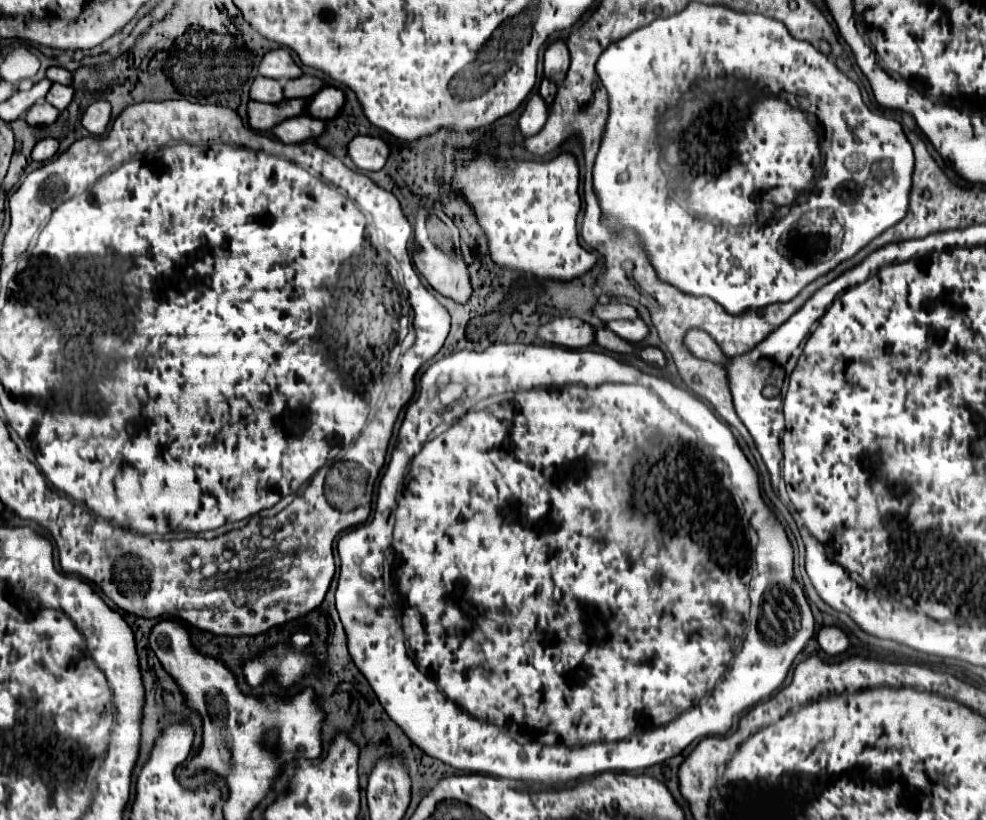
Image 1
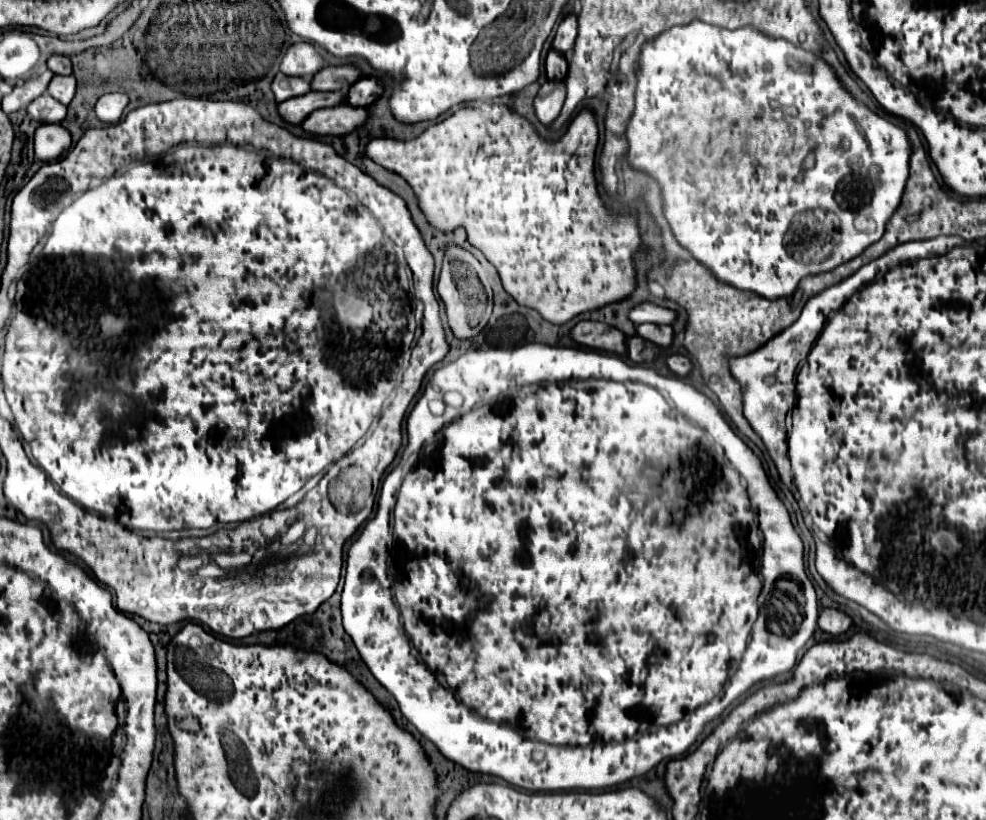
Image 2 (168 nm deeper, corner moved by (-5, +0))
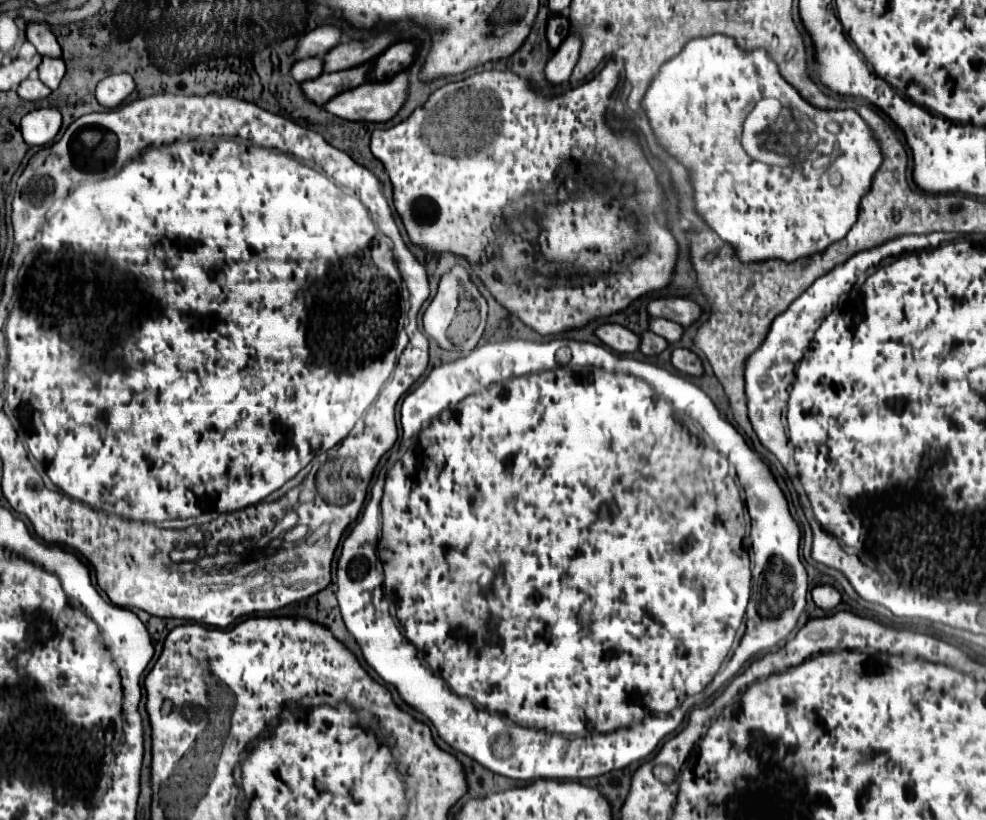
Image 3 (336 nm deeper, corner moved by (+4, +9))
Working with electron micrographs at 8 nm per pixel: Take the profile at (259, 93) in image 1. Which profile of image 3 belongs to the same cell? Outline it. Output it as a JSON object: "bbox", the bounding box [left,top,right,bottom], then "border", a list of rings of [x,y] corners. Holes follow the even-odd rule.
{"bbox":[292,58,324,82],"border":[[[306,58],[306,60],[298,60],[296,66],[292,66],[292,76],[298,82],[318,78],[322,72],[324,72],[324,58]]]}

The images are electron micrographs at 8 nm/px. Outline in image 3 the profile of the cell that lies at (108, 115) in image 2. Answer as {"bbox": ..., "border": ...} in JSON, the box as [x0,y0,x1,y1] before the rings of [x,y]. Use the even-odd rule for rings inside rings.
{"bbox":[96,72,136,108],"border":[[[126,72],[114,74],[114,76],[108,76],[98,82],[96,98],[102,106],[116,108],[118,104],[122,104],[126,100],[126,96],[130,96],[134,92],[134,88],[136,88],[136,84],[130,74],[126,74]]]}

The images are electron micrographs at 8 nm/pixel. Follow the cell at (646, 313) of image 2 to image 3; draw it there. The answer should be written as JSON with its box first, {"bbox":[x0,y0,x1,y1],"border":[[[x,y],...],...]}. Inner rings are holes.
{"bbox":[648,298,702,328],"border":[[[662,298],[648,304],[652,318],[666,318],[684,328],[694,324],[702,316],[702,308],[688,298]]]}

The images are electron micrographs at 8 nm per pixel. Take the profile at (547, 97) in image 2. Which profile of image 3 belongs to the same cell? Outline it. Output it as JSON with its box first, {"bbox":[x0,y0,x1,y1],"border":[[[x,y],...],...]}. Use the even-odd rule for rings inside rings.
{"bbox":[546,34,582,84],"border":[[[570,34],[560,48],[556,50],[556,54],[552,56],[552,60],[546,66],[546,78],[550,84],[560,84],[566,82],[580,58],[580,48],[582,48],[582,40],[576,38],[576,34]]]}

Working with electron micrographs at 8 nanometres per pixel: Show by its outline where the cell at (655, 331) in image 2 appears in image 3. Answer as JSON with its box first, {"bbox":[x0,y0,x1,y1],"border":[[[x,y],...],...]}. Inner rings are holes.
{"bbox":[650,318,684,344],"border":[[[652,318],[652,320],[650,320],[650,330],[656,332],[658,336],[666,338],[670,344],[672,344],[672,342],[678,342],[678,340],[682,338],[682,332],[684,332],[684,328],[682,328],[680,324],[670,322],[670,320],[666,320],[666,318]]]}

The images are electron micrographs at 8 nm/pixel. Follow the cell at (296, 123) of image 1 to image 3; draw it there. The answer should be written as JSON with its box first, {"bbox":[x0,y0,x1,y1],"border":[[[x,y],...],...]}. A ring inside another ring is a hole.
{"bbox":[324,70,408,122],"border":[[[400,70],[386,82],[364,82],[352,90],[346,90],[344,94],[338,94],[328,102],[324,108],[344,120],[354,120],[354,122],[388,122],[398,114],[398,110],[404,106],[408,98],[408,72]]]}

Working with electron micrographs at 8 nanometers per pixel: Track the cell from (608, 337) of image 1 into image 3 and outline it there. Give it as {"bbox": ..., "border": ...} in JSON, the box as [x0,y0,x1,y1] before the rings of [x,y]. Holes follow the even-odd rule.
{"bbox":[640,332,668,356],"border":[[[644,332],[644,334],[642,334],[642,346],[640,346],[640,352],[642,352],[642,354],[652,356],[652,354],[664,352],[666,348],[668,348],[668,342],[666,342],[662,336],[658,336],[658,334],[654,334],[654,332]]]}

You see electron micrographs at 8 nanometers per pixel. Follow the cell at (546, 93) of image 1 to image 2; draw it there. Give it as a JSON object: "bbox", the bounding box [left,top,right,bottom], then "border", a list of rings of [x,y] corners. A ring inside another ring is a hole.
{"bbox":[545,51,567,81],"border":[[[549,51],[545,61],[545,71],[549,81],[563,81],[567,75],[567,59],[563,55],[557,55],[555,51]]]}

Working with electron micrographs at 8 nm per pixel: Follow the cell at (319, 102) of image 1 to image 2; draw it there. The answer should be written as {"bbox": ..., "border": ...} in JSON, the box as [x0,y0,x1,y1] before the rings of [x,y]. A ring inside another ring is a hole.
{"bbox":[345,79,381,107],"border":[[[359,79],[349,87],[345,103],[351,107],[369,107],[381,95],[381,83],[377,79]]]}

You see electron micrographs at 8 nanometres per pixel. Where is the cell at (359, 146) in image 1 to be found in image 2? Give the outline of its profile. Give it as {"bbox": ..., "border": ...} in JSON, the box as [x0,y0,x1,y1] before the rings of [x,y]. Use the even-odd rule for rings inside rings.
{"bbox":[365,103,641,323],"border":[[[487,103],[487,105],[479,105],[479,107],[465,107],[459,109],[455,113],[451,113],[447,119],[443,119],[441,123],[431,125],[427,131],[423,131],[417,139],[413,141],[397,141],[397,139],[371,139],[365,145],[365,153],[371,161],[375,161],[377,165],[391,169],[395,173],[399,173],[403,179],[407,179],[407,183],[413,187],[415,195],[419,197],[419,207],[425,211],[429,223],[437,229],[443,231],[453,231],[457,225],[463,225],[467,229],[469,241],[471,245],[475,245],[485,257],[487,261],[499,271],[503,289],[519,303],[519,305],[527,305],[531,309],[537,309],[541,313],[543,319],[551,321],[551,323],[565,323],[569,319],[573,319],[579,313],[603,307],[607,303],[615,303],[621,301],[625,297],[629,297],[635,289],[635,267],[633,267],[633,253],[639,249],[641,239],[639,239],[639,229],[635,219],[625,219],[625,217],[611,217],[607,213],[607,209],[603,207],[603,201],[597,193],[597,179],[595,179],[595,169],[593,169],[593,161],[595,161],[595,149],[597,149],[597,141],[599,141],[599,133],[597,133],[597,123],[593,119],[591,111],[581,111],[571,125],[567,127],[567,133],[557,141],[545,141],[541,139],[533,125],[523,119],[521,115],[509,111],[503,105],[495,105],[495,103]]]}

